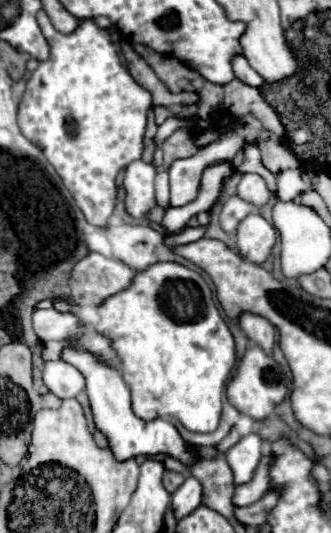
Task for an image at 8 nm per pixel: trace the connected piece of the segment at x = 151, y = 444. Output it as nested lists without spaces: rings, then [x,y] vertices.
[[[64,344],[60,358],[66,360],[68,364],[74,364],[86,378],[86,392],[88,392],[94,424],[106,436],[108,448],[112,450],[112,456],[116,460],[130,460],[136,456],[156,456],[156,454],[174,456],[176,460],[182,460],[182,464],[186,466],[194,464],[194,460],[200,460],[198,452],[190,444],[186,444],[186,440],[182,440],[180,432],[172,422],[162,418],[144,422],[142,418],[134,416],[130,408],[130,388],[122,380],[118,368],[110,368],[110,364],[102,364],[98,356],[90,356],[90,352],[82,352],[82,348],[74,348],[74,344]]]

